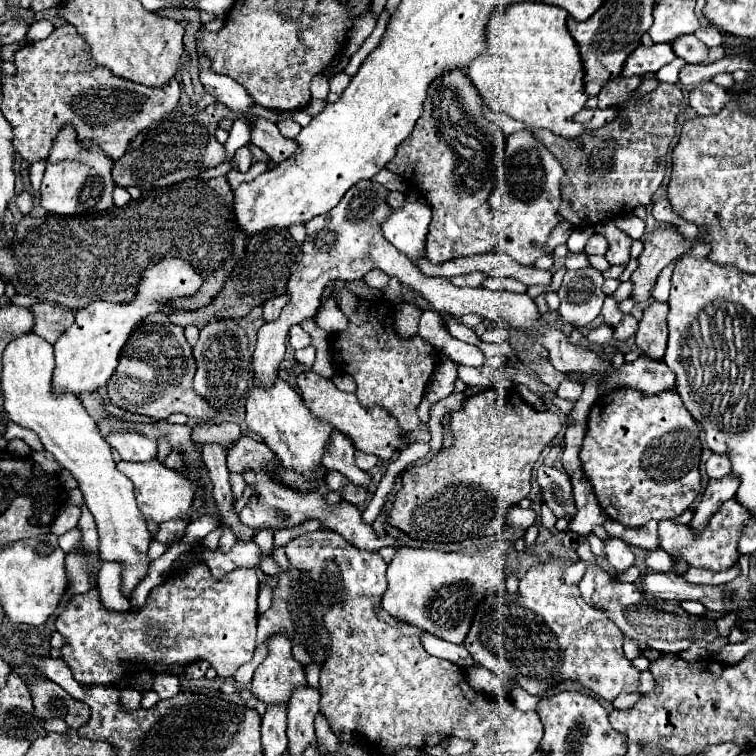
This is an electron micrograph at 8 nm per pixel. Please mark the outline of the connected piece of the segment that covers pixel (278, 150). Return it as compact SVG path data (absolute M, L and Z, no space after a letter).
M263 117L251 121L251 143L263 149L273 163L285 161L297 149L297 143L293 139L283 137L277 125Z

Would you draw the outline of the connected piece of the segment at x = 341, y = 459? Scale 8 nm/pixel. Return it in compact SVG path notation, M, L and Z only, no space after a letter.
M331 431L327 445L329 447L323 453L323 465L329 471L339 471L341 475L345 475L355 485L369 487L369 483L371 483L369 475L355 465L355 457L353 457L355 447L353 447L353 441L349 441L349 437L343 435L341 431Z

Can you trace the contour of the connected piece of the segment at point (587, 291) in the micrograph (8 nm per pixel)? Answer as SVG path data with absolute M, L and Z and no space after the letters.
M593 267L567 271L563 277L563 285L557 293L561 299L561 307L557 309L559 323L573 325L577 329L589 325L601 313L605 301L601 285L603 275Z

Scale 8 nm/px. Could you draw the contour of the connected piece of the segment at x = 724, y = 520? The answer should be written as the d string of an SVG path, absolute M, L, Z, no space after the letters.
M733 499L723 503L717 515L709 521L709 527L701 535L693 535L687 525L677 525L673 521L661 521L659 533L661 533L661 547L669 555L681 555L691 567L705 567L711 571L725 571L737 563L737 539L741 537L741 525L749 519L749 513L737 505Z

